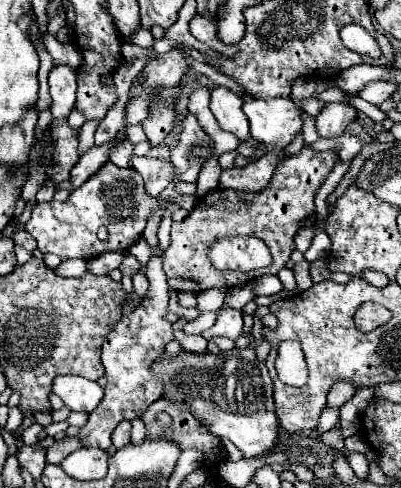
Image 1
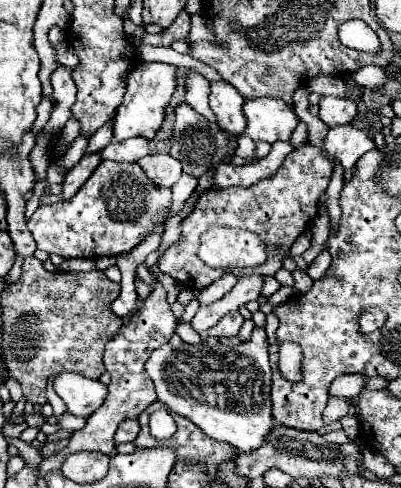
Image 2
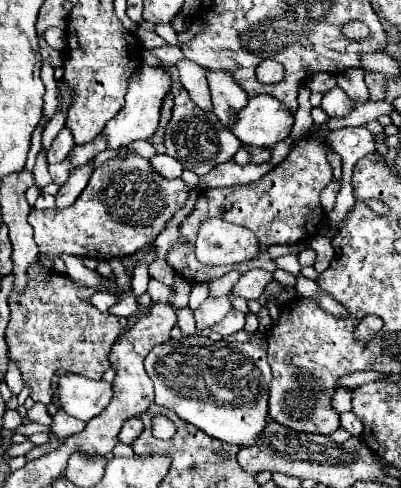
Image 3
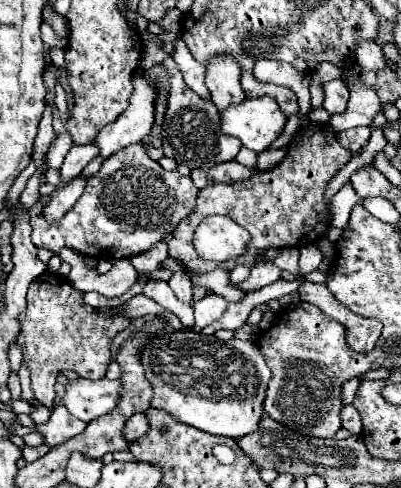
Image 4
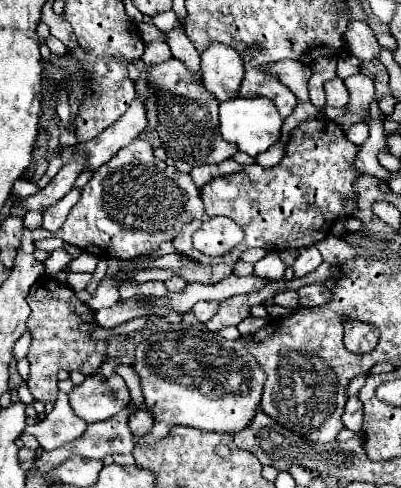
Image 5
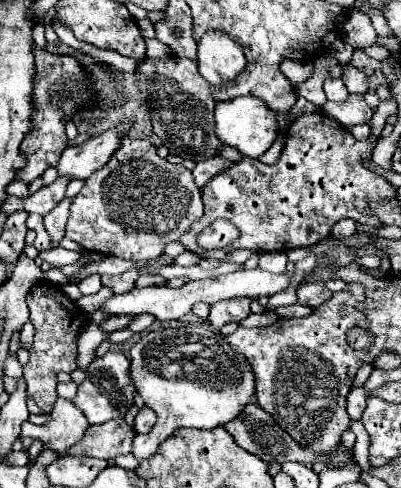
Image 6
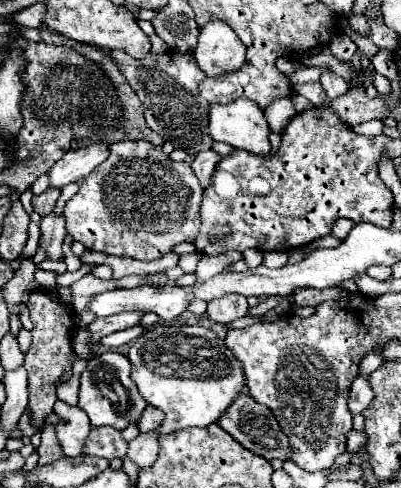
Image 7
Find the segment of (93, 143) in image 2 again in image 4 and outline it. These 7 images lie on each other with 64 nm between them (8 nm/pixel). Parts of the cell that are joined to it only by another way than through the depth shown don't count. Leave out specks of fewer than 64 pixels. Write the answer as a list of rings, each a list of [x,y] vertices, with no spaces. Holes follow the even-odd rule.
[[[94,144],[72,146],[70,152],[66,154],[62,168],[60,168],[60,182],[58,182],[56,190],[62,190],[66,186],[66,182],[72,182],[72,178],[80,176],[80,172],[86,168],[86,164],[92,158],[96,158],[96,146]]]

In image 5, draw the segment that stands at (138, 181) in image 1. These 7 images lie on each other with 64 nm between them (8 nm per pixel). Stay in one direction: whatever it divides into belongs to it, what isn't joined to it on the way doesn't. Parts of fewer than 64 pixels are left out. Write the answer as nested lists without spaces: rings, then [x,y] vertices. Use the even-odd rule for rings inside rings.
[[[136,138],[114,154],[104,168],[94,172],[58,234],[50,234],[40,227],[32,232],[32,238],[34,242],[51,237],[62,238],[98,258],[110,256],[134,260],[150,256],[162,242],[174,240],[188,222],[194,218],[204,220],[204,216],[206,212],[200,200],[200,190],[192,182],[190,174],[158,160],[152,146],[146,140]]]

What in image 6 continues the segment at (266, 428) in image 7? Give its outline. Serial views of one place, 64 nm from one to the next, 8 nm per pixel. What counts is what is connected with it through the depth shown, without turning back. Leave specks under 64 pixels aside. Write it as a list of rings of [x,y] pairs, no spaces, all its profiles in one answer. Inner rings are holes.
[[[246,404],[244,410],[242,410],[242,416],[236,416],[224,428],[232,434],[232,438],[236,440],[236,444],[240,448],[248,450],[250,454],[256,454],[260,460],[266,460],[268,464],[270,462],[280,462],[282,464],[282,462],[288,462],[288,460],[320,462],[318,456],[312,456],[312,452],[304,452],[294,440],[290,440],[288,434],[274,422],[274,418],[266,410],[262,410],[258,404]]]

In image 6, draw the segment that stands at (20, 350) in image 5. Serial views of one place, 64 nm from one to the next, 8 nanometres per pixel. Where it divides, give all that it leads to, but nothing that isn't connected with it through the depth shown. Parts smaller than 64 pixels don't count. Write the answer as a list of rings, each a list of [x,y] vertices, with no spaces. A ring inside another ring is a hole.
[[[28,320],[20,331],[19,347],[31,348],[35,329]]]

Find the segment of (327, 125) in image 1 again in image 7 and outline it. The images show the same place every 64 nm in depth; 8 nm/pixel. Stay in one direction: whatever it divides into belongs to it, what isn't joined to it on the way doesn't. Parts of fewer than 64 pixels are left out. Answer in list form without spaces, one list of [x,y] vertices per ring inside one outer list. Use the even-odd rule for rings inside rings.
[[[324,70],[324,72],[322,72],[320,84],[322,84],[322,88],[326,90],[326,94],[328,94],[330,100],[342,96],[342,94],[348,90],[348,86],[350,86],[342,76],[338,76],[338,74],[330,72],[330,70]]]

